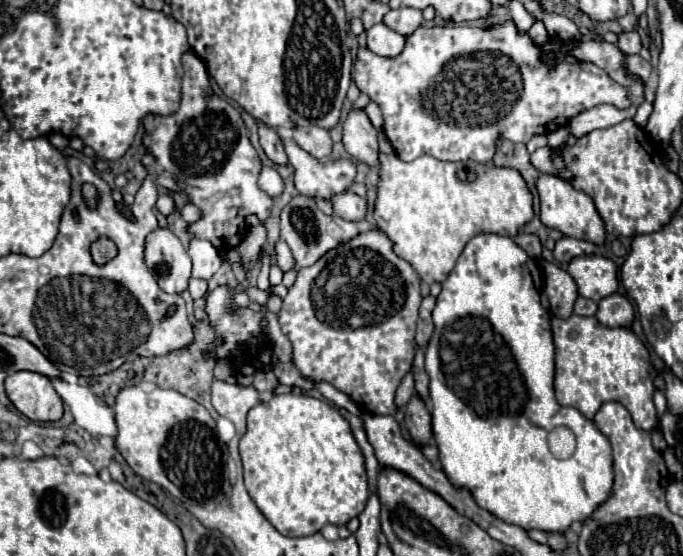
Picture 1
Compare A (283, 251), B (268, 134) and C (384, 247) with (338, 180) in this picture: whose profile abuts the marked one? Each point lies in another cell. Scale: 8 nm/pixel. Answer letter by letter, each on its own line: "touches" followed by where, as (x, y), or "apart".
A: apart
B: touches (284, 149)
C: apart

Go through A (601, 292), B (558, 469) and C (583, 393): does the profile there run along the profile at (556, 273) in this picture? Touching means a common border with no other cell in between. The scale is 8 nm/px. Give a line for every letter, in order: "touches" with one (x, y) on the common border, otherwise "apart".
A: touches (573, 280)
B: touches (542, 276)
C: touches (561, 318)

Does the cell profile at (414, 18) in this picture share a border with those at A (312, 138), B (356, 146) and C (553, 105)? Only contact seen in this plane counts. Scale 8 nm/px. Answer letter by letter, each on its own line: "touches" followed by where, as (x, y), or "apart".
A: apart
B: apart
C: touches (415, 30)

